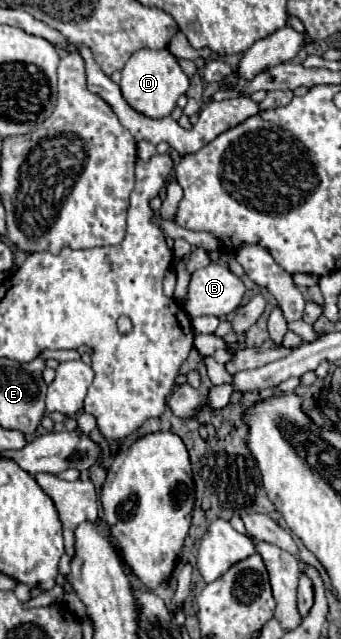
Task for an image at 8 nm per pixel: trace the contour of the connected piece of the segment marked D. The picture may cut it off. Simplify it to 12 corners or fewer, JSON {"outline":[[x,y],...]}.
{"outline":[[137,50],[121,70],[123,98],[169,116],[189,78],[167,50]]}

